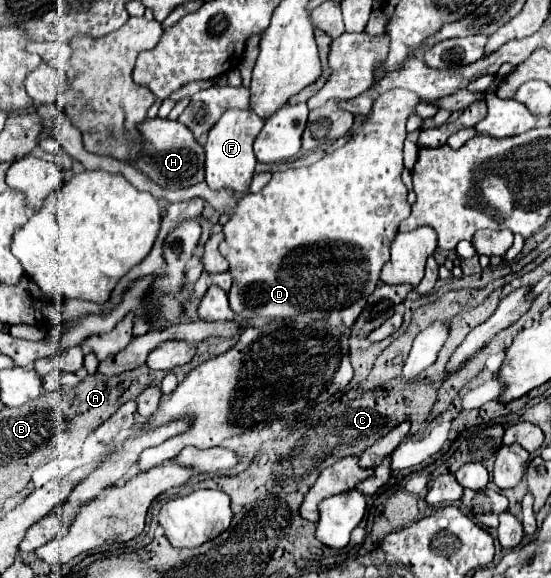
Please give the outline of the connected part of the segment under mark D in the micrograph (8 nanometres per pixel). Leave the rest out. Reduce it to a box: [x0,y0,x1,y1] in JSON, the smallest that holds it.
[50,90,422,320]

